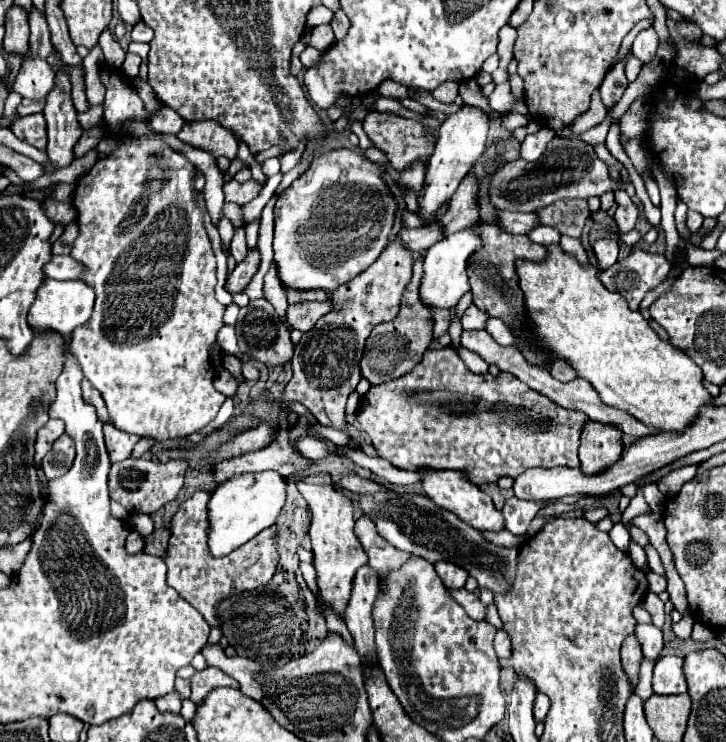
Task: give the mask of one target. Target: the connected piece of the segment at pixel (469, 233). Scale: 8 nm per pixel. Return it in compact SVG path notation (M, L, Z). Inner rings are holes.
M466 227L458 233L452 233L450 237L438 241L432 245L424 259L424 273L420 281L420 301L430 309L452 309L460 301L460 297L470 289L468 275L466 275L466 261L468 257L482 245L480 237L472 231L472 227Z

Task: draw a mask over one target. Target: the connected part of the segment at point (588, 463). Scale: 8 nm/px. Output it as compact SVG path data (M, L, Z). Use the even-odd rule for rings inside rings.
M588 421L580 443L580 469L588 475L602 473L622 453L622 431L614 425Z

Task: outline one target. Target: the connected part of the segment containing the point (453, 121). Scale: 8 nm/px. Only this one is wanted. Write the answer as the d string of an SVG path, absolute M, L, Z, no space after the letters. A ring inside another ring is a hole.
M464 105L458 113L448 115L448 119L440 125L438 143L436 143L436 149L434 149L430 161L428 161L426 179L424 179L424 185L422 185L420 193L418 193L420 217L424 221L422 225L432 225L436 221L436 211L446 201L450 201L450 197L458 189L460 181L468 175L468 171L478 161L478 157L484 153L486 135L488 135L488 119L486 119L484 111L478 109L478 107Z

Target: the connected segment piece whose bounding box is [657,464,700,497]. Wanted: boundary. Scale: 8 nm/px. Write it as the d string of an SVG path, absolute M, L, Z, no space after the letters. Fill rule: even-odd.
M688 465L680 469L675 469L660 479L660 487L658 480L658 488L667 497L668 495L675 496L679 493L683 484L696 476L698 465Z

